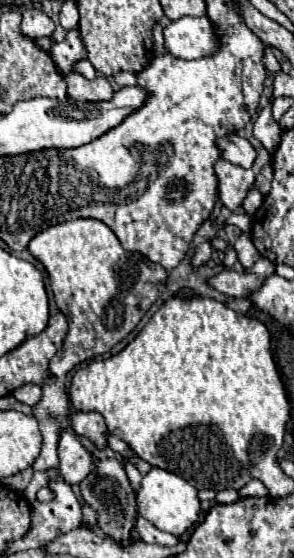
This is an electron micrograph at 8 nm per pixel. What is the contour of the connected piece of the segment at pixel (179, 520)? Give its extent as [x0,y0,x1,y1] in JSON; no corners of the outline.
[136,467,200,537]

